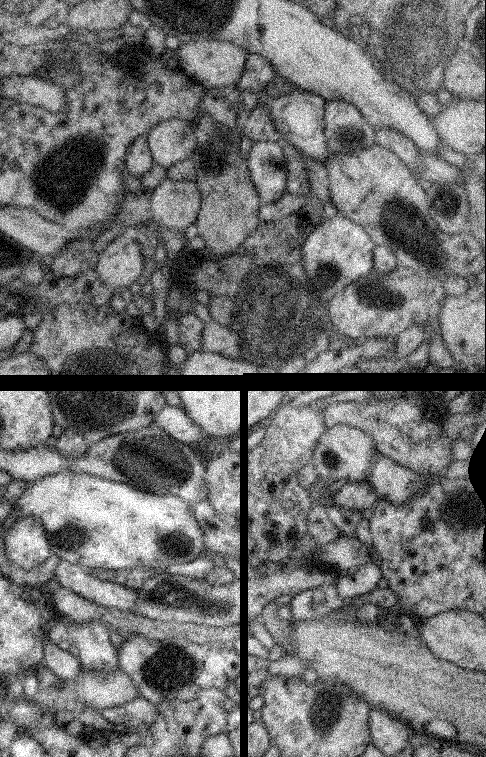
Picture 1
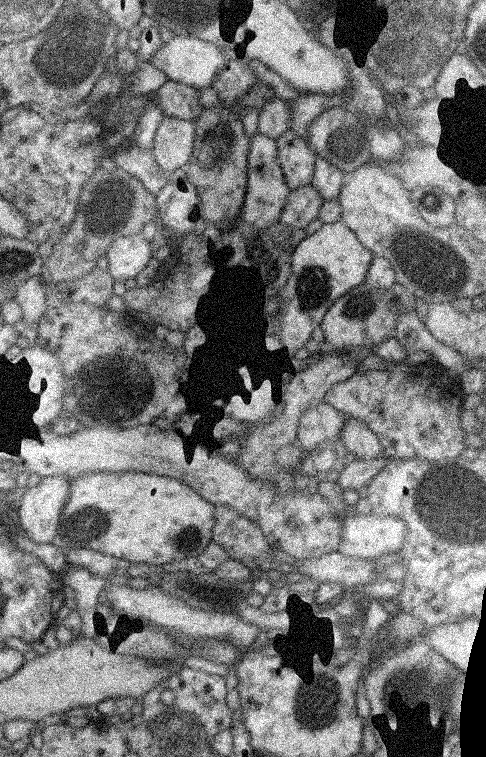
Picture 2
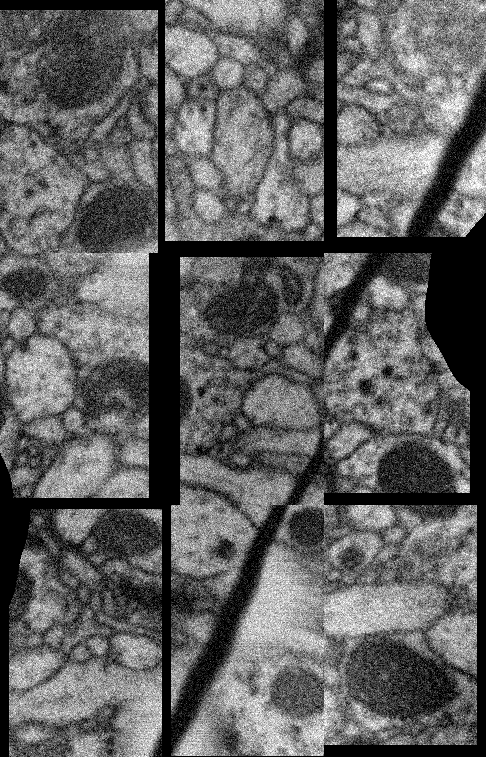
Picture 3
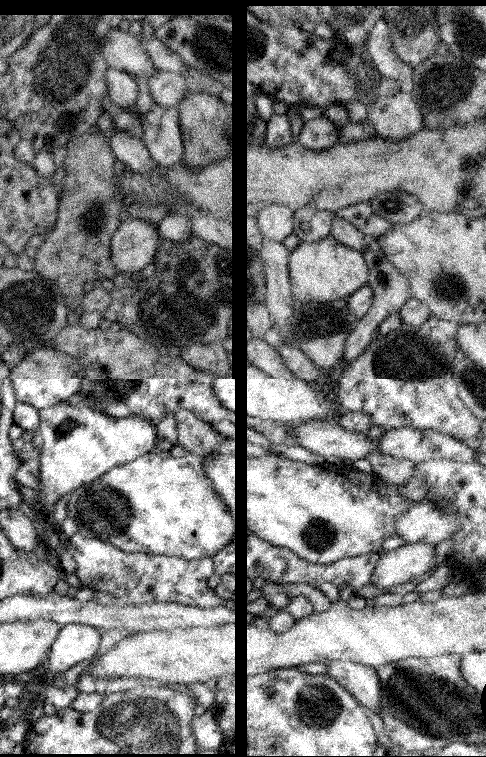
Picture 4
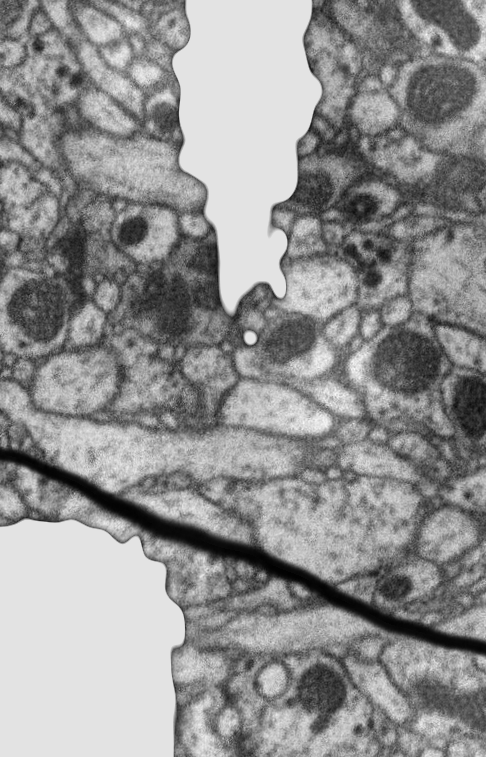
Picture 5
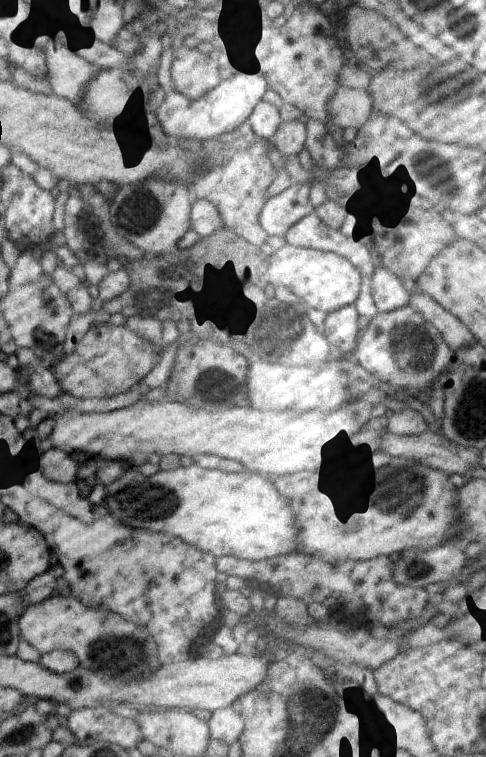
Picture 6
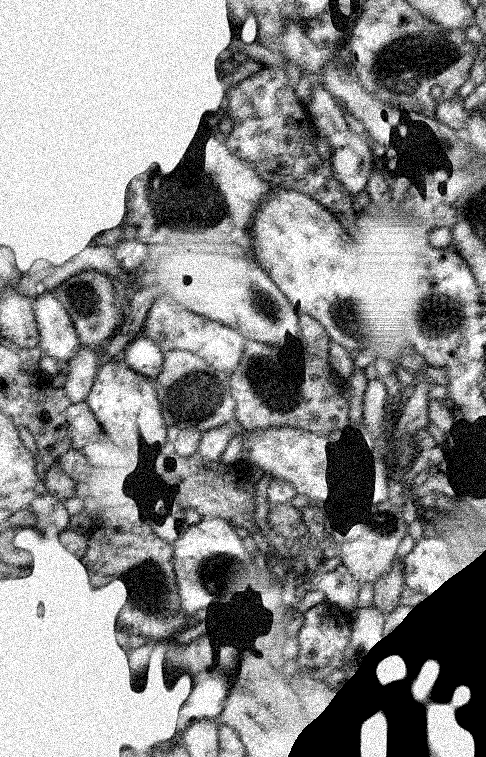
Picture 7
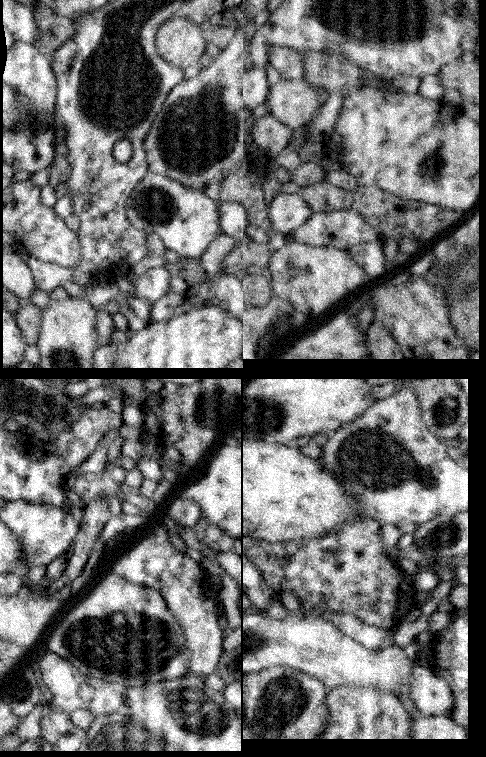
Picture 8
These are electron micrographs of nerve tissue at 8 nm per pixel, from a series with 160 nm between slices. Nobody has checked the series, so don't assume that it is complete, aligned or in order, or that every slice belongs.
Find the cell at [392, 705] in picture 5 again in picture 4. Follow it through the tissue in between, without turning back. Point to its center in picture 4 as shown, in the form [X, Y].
[361, 682]

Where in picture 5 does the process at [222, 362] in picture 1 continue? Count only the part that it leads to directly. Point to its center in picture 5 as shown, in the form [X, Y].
[276, 410]

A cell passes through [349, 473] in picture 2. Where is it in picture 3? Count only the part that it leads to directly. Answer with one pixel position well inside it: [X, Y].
[350, 437]

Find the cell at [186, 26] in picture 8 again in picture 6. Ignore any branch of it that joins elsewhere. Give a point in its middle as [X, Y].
[194, 74]

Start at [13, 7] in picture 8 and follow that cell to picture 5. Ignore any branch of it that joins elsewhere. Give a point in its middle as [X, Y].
[95, 107]

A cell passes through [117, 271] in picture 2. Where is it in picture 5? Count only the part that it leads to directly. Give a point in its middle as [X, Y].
[146, 233]

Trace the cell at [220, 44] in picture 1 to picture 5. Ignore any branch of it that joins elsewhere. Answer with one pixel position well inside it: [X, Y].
[100, 29]

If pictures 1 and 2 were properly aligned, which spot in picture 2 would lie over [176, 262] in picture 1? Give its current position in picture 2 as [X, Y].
[176, 266]

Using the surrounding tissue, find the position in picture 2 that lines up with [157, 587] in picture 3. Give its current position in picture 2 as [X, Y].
[126, 572]

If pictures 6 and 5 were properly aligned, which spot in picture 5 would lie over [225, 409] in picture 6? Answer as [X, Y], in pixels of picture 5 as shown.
[218, 429]

